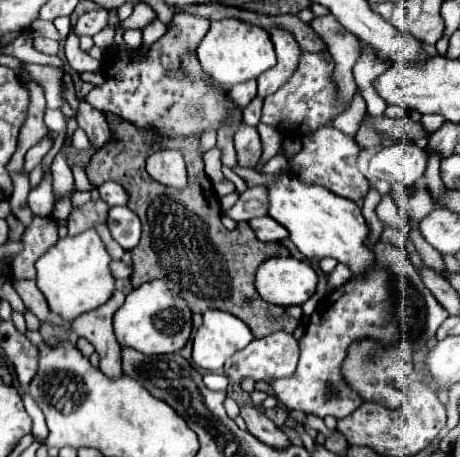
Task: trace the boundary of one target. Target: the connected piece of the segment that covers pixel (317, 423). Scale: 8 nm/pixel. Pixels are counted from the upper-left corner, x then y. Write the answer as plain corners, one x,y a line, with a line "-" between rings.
305,413
305,425
307,425
307,427
311,427
311,429
315,429
315,431
321,431
321,433
325,433
325,435
329,435
329,433
331,433
329,429
325,429
323,419
321,419
321,417
317,417
317,415
313,415
313,413

